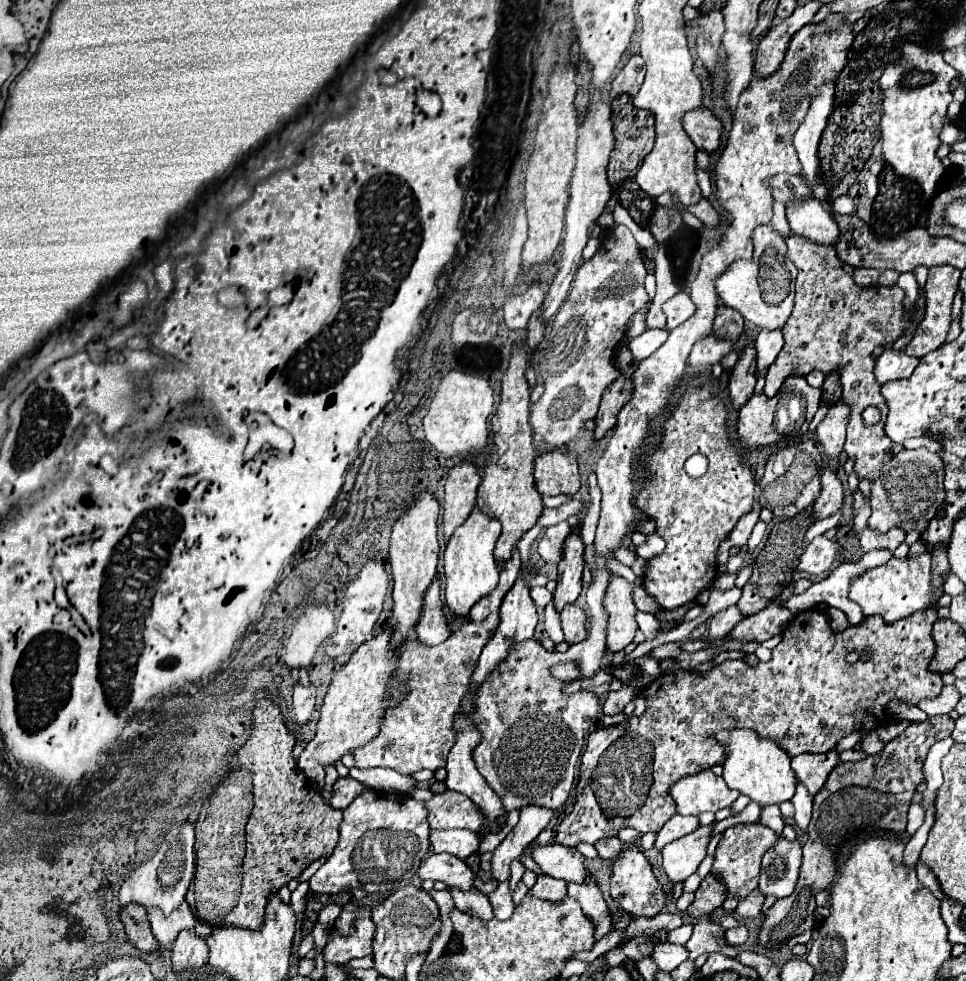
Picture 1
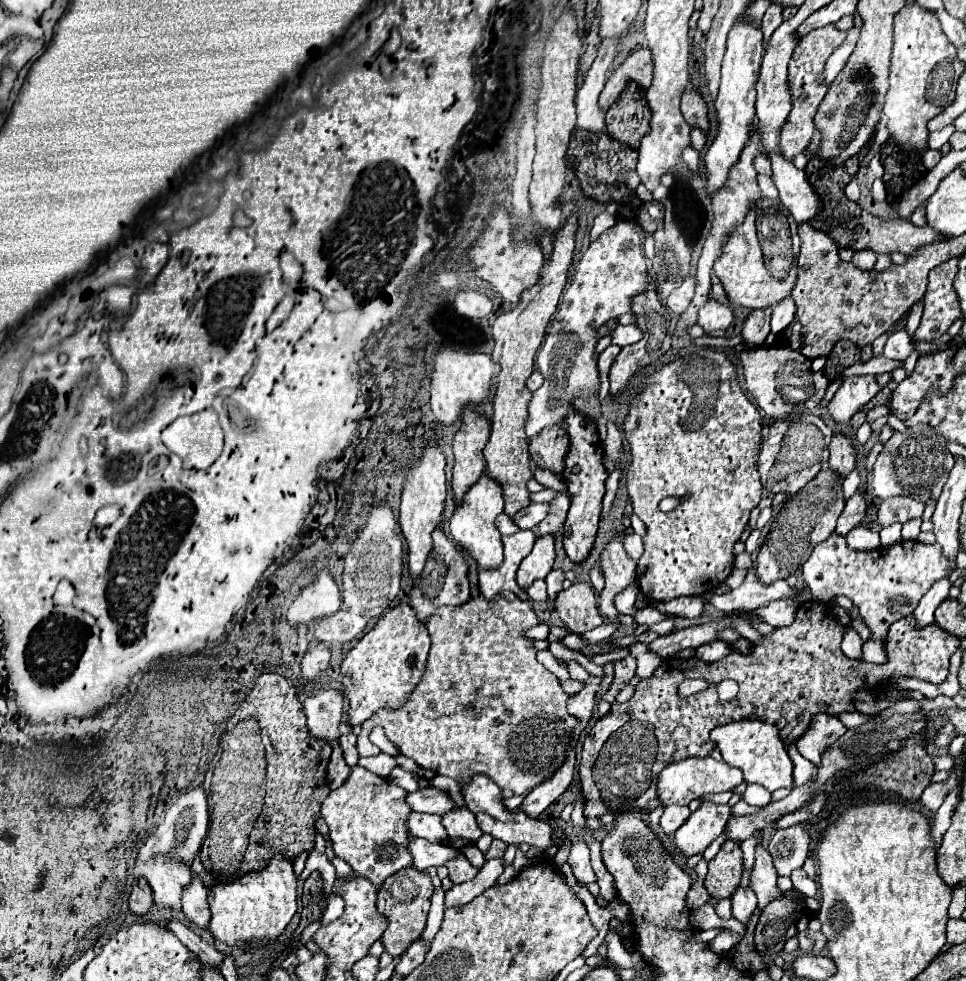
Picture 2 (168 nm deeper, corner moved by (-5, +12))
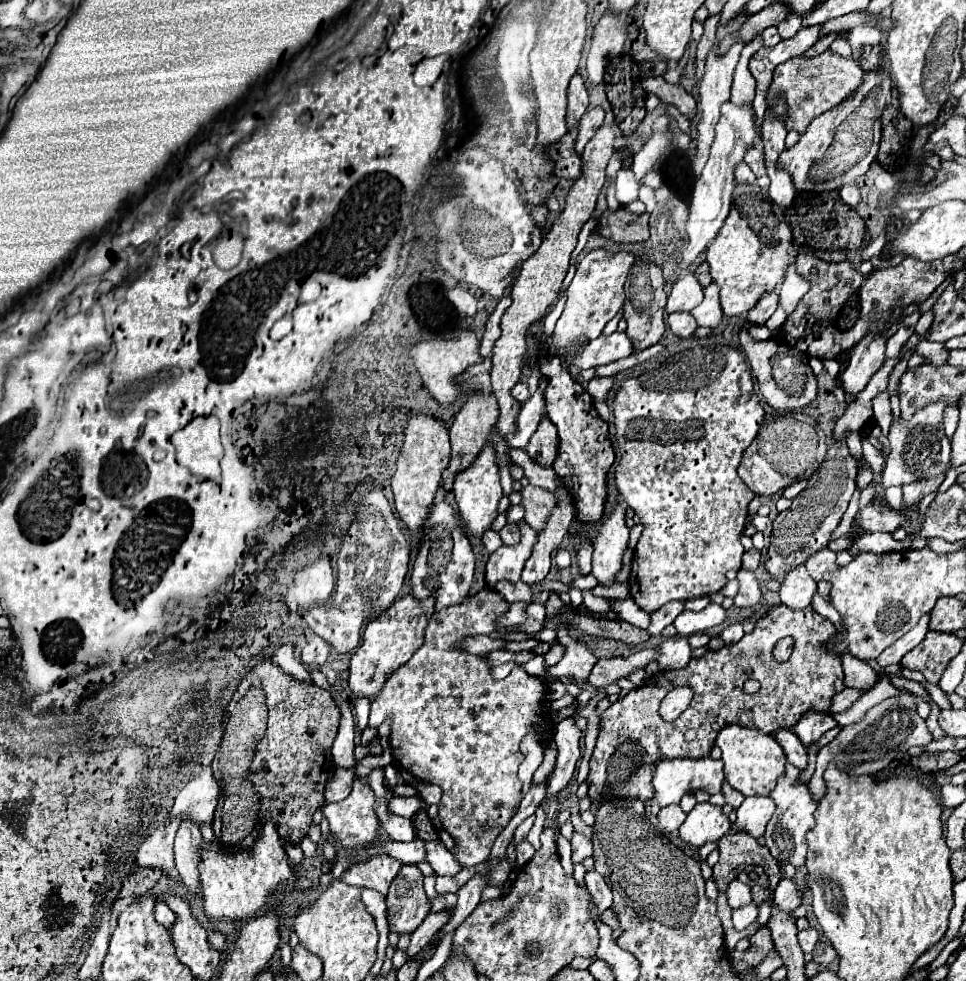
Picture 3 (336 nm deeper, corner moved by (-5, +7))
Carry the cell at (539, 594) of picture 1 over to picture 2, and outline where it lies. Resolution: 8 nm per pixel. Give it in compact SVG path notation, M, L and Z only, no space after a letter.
M536 580L528 590L526 590L528 598L532 602L546 602L548 600L548 594L546 594L546 582L544 580Z

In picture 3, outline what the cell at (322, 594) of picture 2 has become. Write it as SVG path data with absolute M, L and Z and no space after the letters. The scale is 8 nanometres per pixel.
M320 557L300 571L294 573L294 581L288 587L288 601L294 601L296 607L312 607L316 603L330 601L334 591L334 575L330 561Z

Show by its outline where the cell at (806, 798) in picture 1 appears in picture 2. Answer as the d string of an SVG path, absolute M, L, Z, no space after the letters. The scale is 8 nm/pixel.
M794 744L788 746L788 756L790 760L794 762L794 784L796 786L802 786L802 784L810 784L810 780L814 780L814 772L816 772L816 766L810 764L806 758L802 758L796 750Z

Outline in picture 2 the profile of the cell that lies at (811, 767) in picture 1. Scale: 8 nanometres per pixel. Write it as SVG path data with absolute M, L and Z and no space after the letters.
M820 714L814 718L810 730L796 742L796 748L806 760L818 766L818 760L822 760L822 752L826 752L826 748L830 748L830 744L834 744L834 740L838 740L844 732L846 726L836 716Z

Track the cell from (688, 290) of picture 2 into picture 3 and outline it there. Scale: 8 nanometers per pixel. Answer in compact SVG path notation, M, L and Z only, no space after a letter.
M686 273L674 283L674 287L668 295L666 313L692 311L702 299L704 299L704 295L702 295L702 287L700 287L698 279L692 273Z

